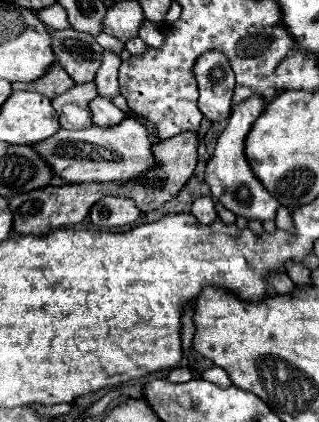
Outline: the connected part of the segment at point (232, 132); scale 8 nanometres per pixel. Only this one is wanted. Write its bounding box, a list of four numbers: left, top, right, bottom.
[205,96,279,222]

